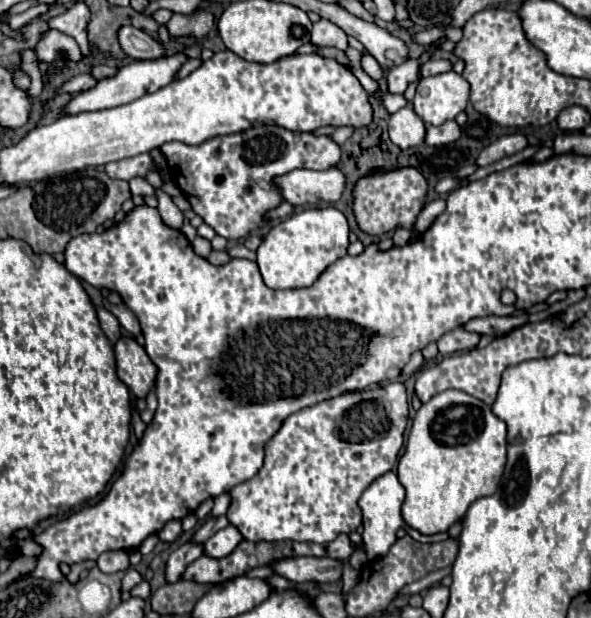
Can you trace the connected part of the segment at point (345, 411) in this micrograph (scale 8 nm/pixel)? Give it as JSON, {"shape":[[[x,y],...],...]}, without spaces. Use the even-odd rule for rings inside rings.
{"shape":[[[390,382],[382,388],[374,388],[374,390],[366,390],[366,392],[346,392],[346,394],[340,394],[336,398],[330,398],[330,400],[324,400],[324,402],[318,402],[310,408],[302,408],[300,412],[294,412],[290,414],[280,430],[266,442],[264,446],[264,466],[260,468],[260,472],[252,478],[252,480],[246,480],[238,486],[234,486],[230,490],[230,508],[228,508],[228,520],[232,526],[236,526],[240,530],[240,534],[244,536],[244,540],[250,540],[250,542],[280,542],[280,540],[292,540],[292,542],[332,542],[334,538],[338,538],[338,534],[342,532],[352,532],[356,530],[360,524],[362,524],[362,510],[358,506],[358,498],[362,496],[362,492],[376,480],[380,478],[382,474],[390,472],[396,462],[398,462],[398,452],[404,444],[404,430],[406,430],[406,424],[408,424],[408,396],[406,396],[406,386],[402,382]]]}

